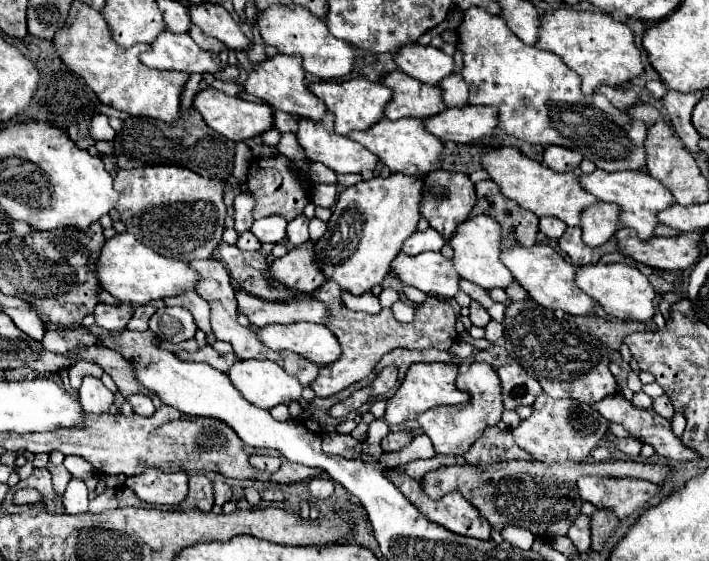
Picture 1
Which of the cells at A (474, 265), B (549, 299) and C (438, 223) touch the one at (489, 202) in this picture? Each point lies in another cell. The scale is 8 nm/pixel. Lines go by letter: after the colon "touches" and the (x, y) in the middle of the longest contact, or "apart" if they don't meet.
A: touches (496, 220)
B: touches (520, 246)
C: touches (474, 203)

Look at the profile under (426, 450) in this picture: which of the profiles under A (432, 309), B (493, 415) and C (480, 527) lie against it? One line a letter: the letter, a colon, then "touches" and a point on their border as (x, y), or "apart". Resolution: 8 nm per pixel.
A: apart
B: touches (431, 442)
C: touches (392, 467)

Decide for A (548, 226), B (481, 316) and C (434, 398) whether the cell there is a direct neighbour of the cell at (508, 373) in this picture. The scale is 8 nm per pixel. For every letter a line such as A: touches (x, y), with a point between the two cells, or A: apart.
A: apart
B: apart
C: apart

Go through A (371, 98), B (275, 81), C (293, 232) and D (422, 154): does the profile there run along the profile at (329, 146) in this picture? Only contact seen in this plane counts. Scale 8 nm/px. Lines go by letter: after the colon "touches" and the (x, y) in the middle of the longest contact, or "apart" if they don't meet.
A: touches (333, 125)
B: touches (313, 120)
C: apart
D: touches (365, 147)

